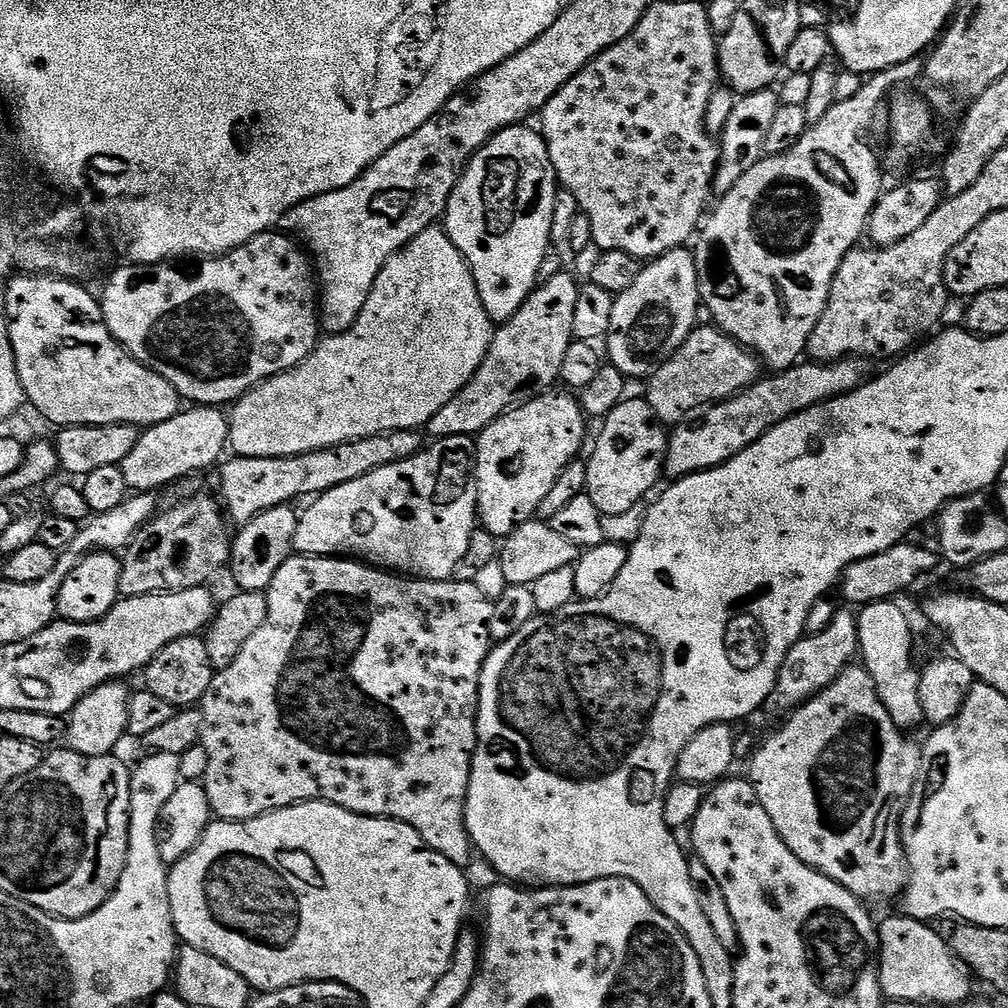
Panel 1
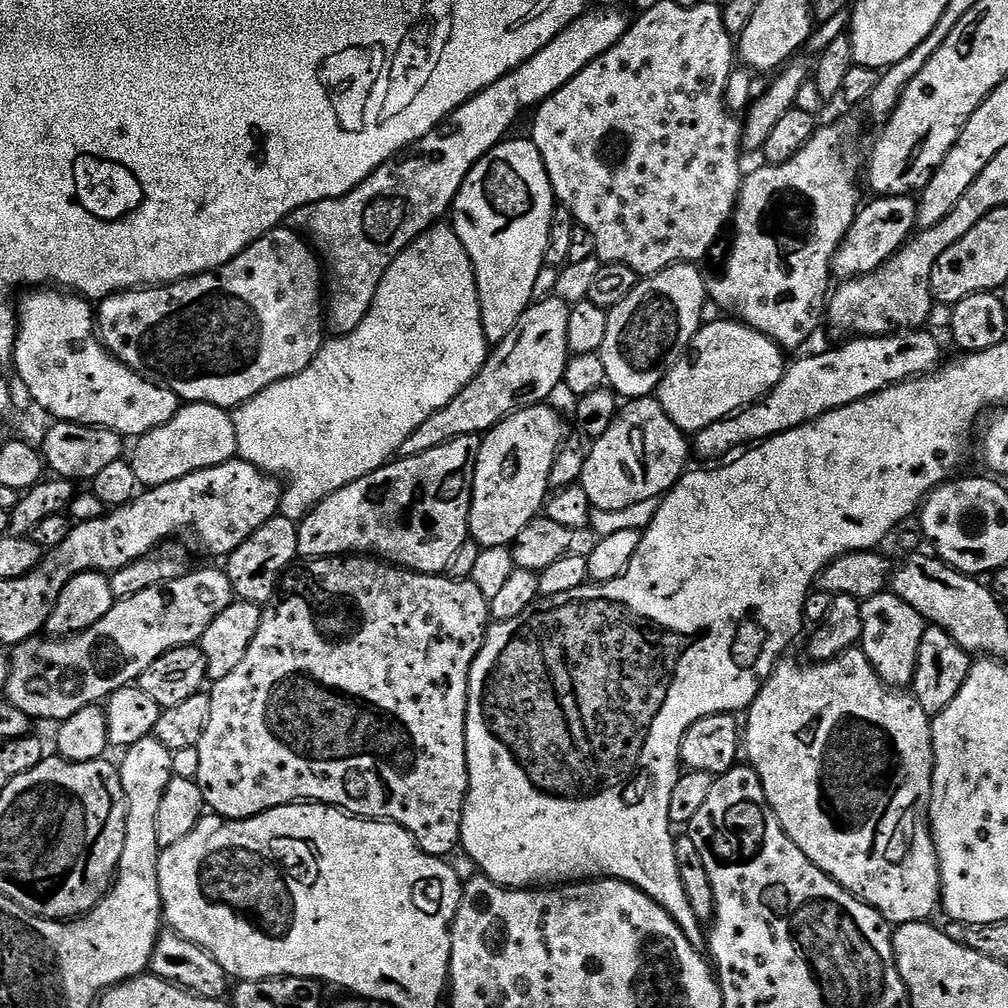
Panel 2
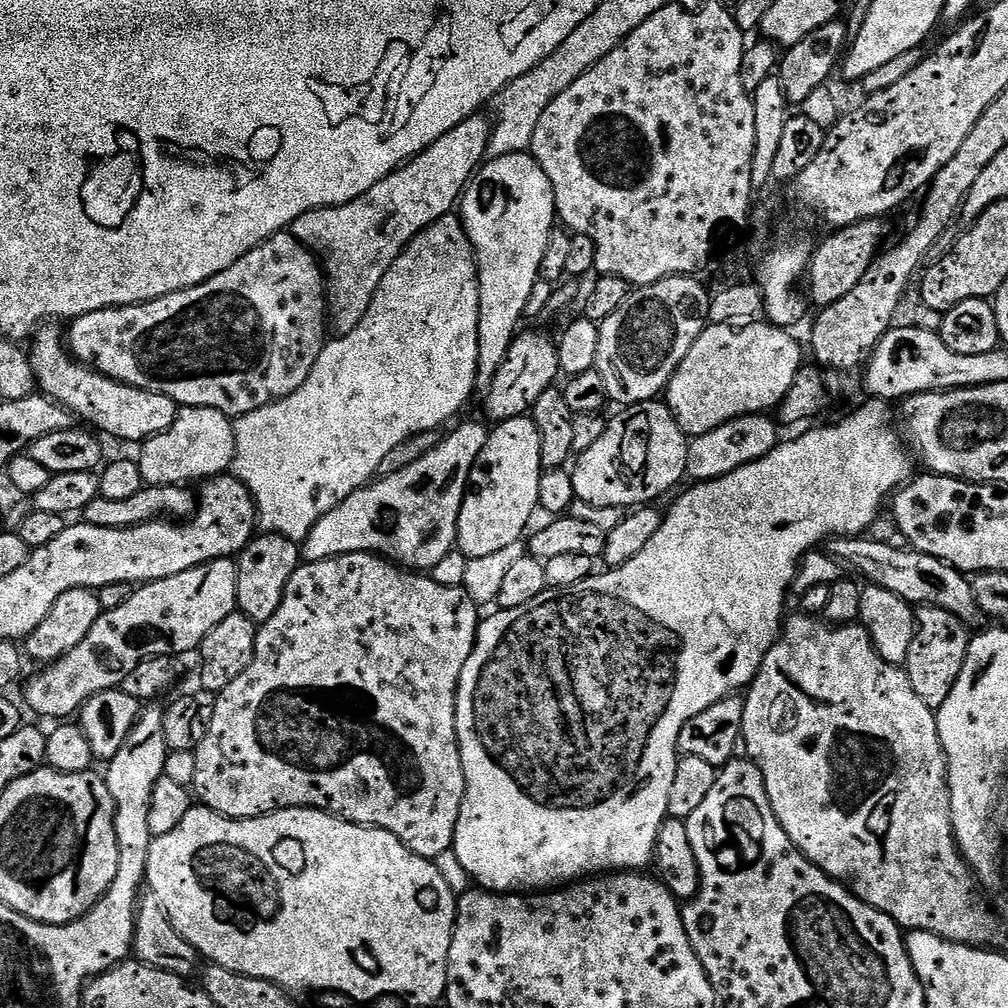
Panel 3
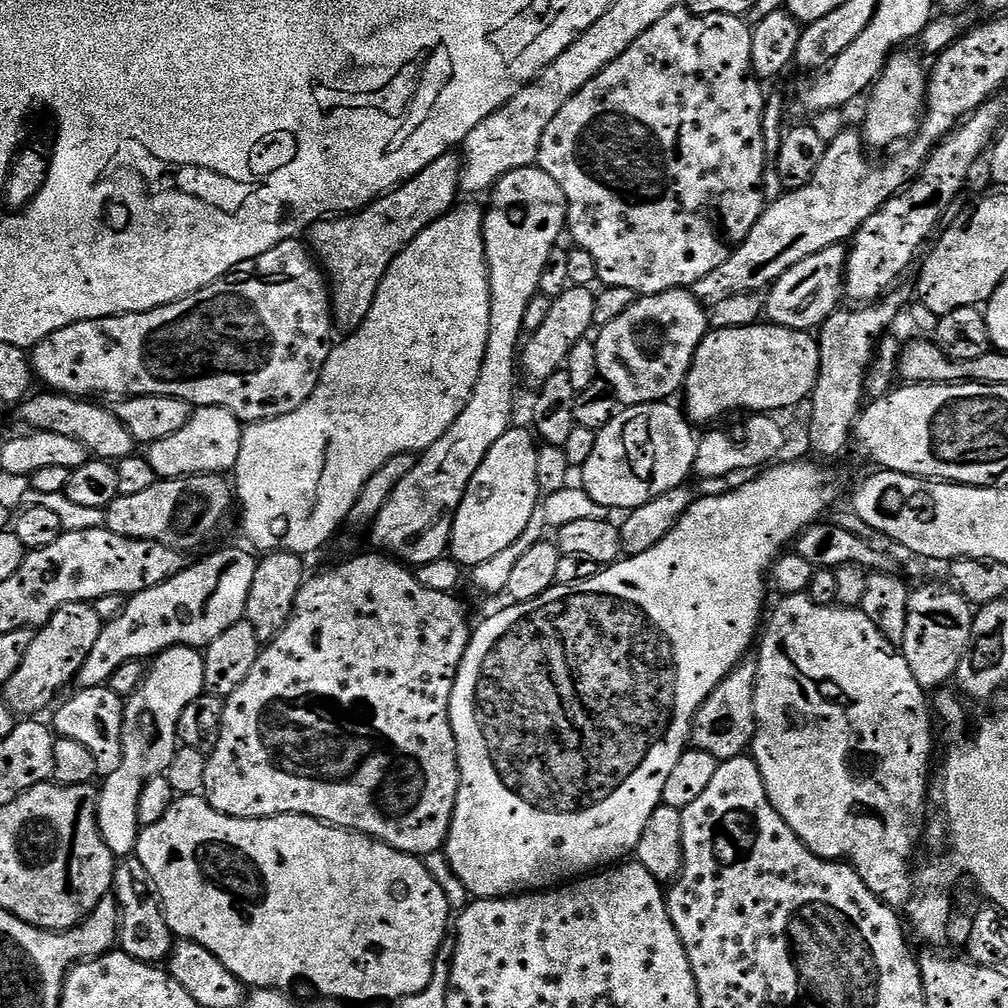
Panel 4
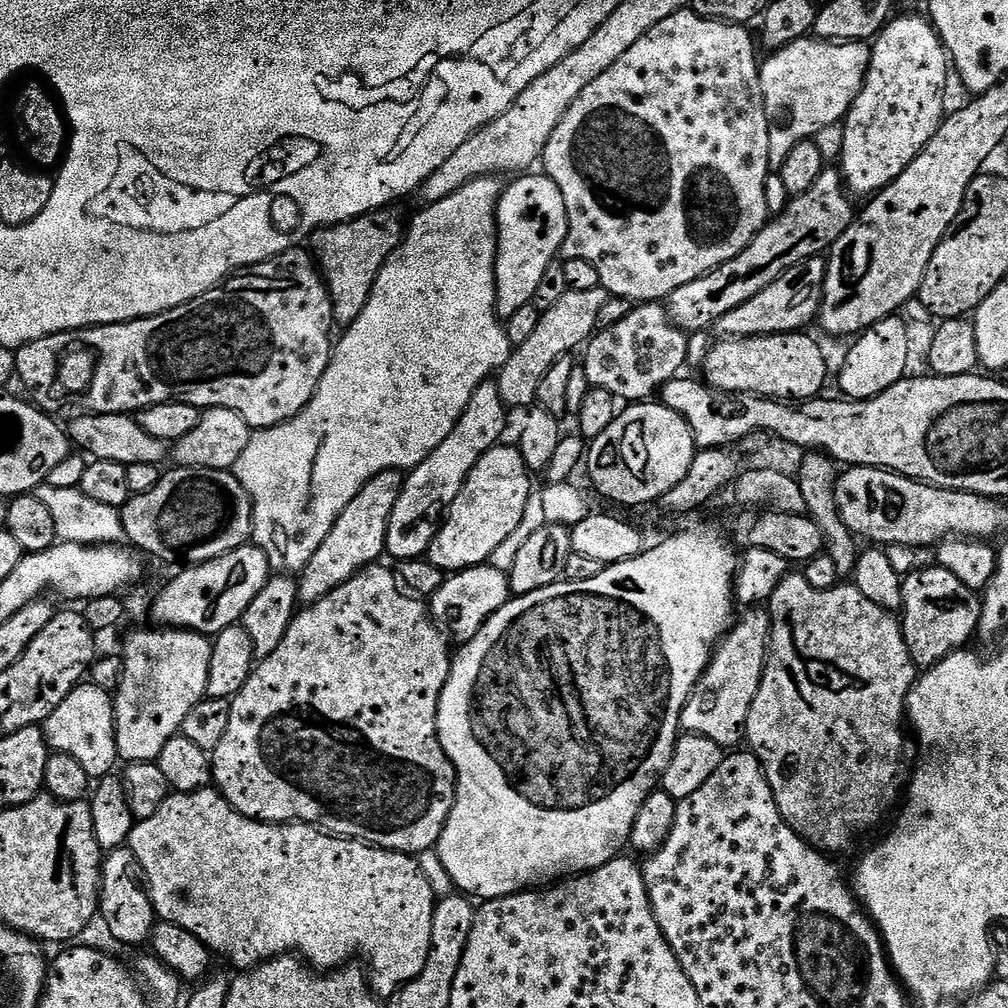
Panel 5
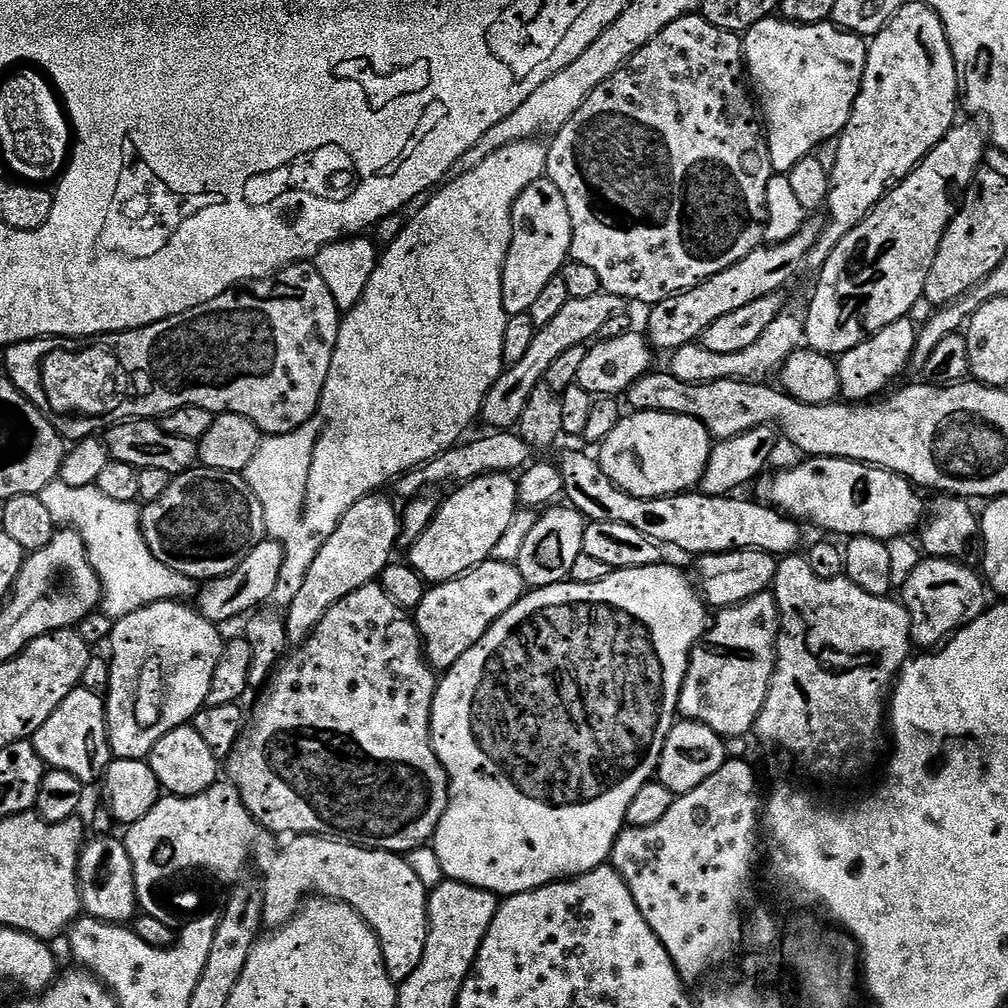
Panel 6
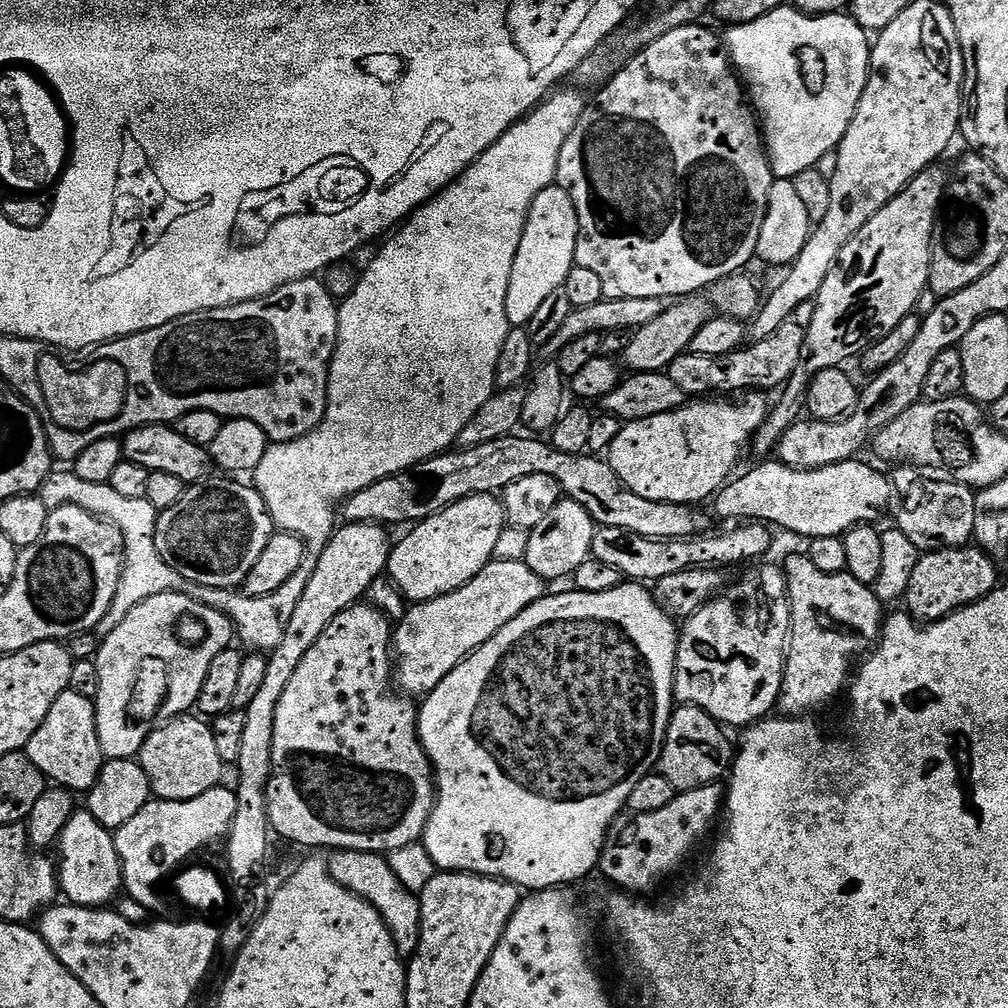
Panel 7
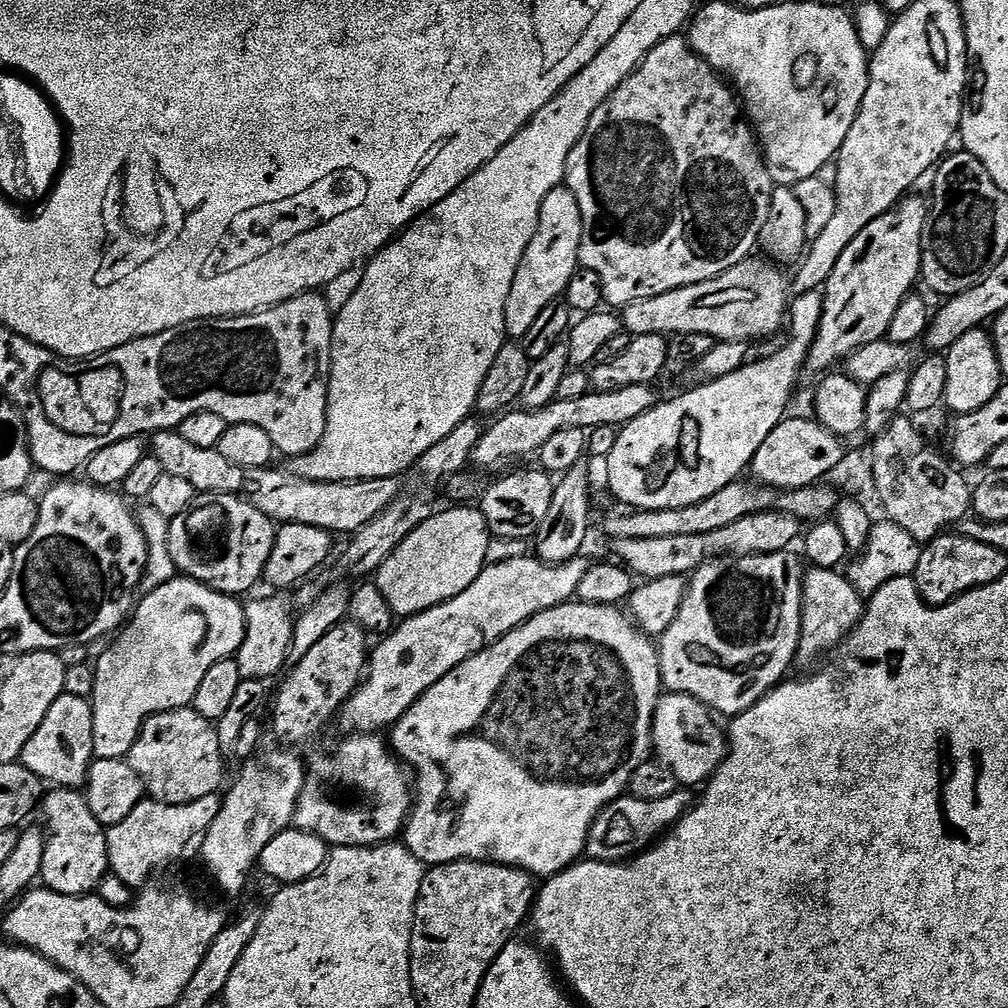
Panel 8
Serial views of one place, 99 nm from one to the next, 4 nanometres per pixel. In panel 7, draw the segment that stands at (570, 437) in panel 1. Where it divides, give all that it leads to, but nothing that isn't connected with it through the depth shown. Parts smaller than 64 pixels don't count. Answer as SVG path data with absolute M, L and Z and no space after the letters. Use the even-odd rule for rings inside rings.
M487 492L470 498L462 498L450 506L446 506L438 514L428 516L415 526L409 527L408 532L400 541L391 545L388 553L387 575L402 590L402 594L409 602L433 600L439 596L450 594L462 586L466 586L482 571L486 565L491 564L495 557L495 546L498 538L502 537L506 521L504 518L504 505L499 495Z

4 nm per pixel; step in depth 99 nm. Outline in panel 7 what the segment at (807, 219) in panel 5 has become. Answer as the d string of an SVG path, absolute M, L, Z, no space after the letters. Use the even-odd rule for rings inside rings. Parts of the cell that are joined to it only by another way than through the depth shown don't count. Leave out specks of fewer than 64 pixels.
M697 294L689 298L672 302L665 307L658 318L652 322L646 322L646 326L635 329L631 333L630 344L622 355L622 364L629 373L634 372L663 372L678 358L680 353L687 352L692 347L694 334L702 330L707 320L712 319L714 309L703 295Z

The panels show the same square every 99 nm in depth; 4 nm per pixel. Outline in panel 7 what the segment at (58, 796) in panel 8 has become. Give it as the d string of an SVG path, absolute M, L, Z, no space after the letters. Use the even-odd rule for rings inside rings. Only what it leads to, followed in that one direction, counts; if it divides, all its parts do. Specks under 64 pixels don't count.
M86 810L73 812L70 822L66 822L60 835L59 848L58 888L67 903L83 908L104 908L121 895L124 867L120 864L115 835L102 827L90 813Z

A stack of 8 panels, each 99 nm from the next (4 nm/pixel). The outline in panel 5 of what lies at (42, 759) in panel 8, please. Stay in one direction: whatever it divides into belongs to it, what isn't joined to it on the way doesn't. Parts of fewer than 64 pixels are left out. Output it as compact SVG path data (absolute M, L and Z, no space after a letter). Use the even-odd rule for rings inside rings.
M81 682L72 689L70 694L66 694L66 698L62 698L60 705L54 710L54 714L50 714L43 725L44 738L48 741L48 747L52 752L61 752L68 754L70 758L82 766L82 770L86 770L89 778L96 776L107 777L115 764L118 764L118 753L116 751L116 705L113 697L107 692L98 690L98 686L94 686L91 682Z

